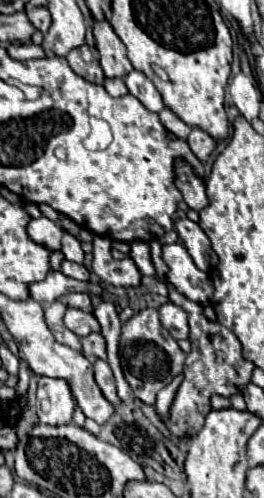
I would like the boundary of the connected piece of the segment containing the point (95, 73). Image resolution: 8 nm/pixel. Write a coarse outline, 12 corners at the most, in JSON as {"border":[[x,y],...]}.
{"border":[[86,44],[66,56],[70,68],[92,84],[104,84],[102,66]]}

